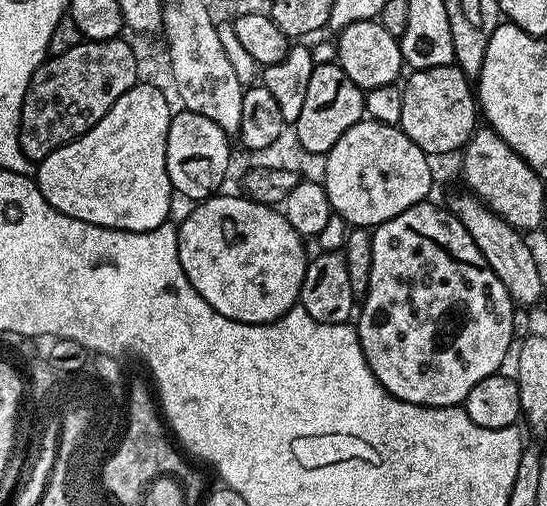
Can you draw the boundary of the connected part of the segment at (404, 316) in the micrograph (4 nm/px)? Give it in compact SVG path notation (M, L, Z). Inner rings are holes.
M428 200L419 202L413 208L393 216L393 220L381 223L380 226L374 227L371 235L372 240L372 271L369 272L369 284L366 294L362 295L361 305L357 310L357 329L361 348L373 376L383 385L393 396L397 396L406 402L412 402L418 406L458 406L466 403L469 392L481 380L485 380L490 374L500 373L503 361L507 358L507 353L513 350L513 318L516 307L511 301L509 292L501 280L489 268L485 256L481 256L481 248L473 244L473 236L465 232L461 220L451 213L450 209L434 206L434 201Z

